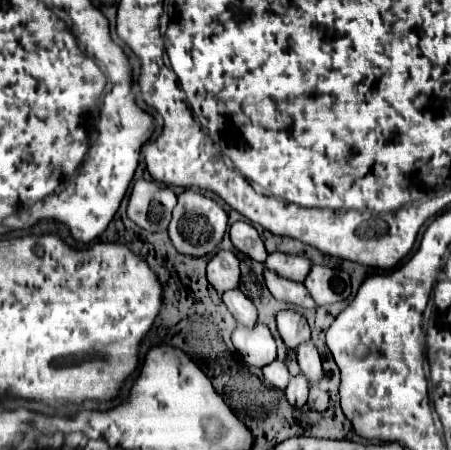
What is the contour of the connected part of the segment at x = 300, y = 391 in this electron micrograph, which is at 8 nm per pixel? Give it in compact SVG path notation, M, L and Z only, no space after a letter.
M302 374L294 376L290 380L288 388L286 388L288 404L294 406L294 408L302 408L306 404L306 400L308 400L308 388L310 388L310 384L308 384L308 380Z

